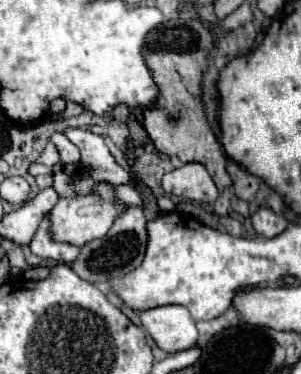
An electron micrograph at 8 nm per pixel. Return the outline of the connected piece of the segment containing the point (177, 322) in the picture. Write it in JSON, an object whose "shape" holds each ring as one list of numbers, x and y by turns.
{"shape":[[164,305,140,311,140,321,156,345,166,353,186,351,196,343,196,323,182,305]]}

